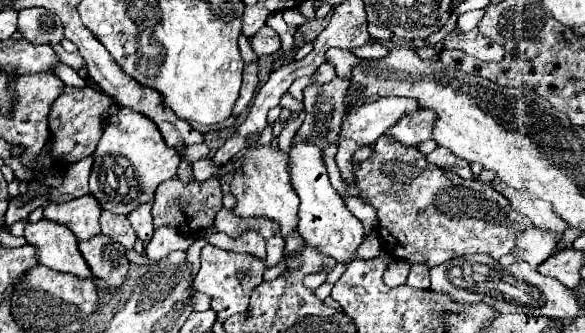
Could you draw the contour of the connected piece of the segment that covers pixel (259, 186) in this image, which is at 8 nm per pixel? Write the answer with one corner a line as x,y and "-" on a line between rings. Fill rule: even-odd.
260,132
250,134
246,138
248,152
244,154
238,174
234,174
230,182
230,190
238,198
238,206
234,208
234,212
238,216
264,216
264,218
276,220
282,228
282,236
288,236
298,226
298,204
300,204
288,176
288,158
286,158
286,152
280,152
270,144
256,146
258,138
260,138

